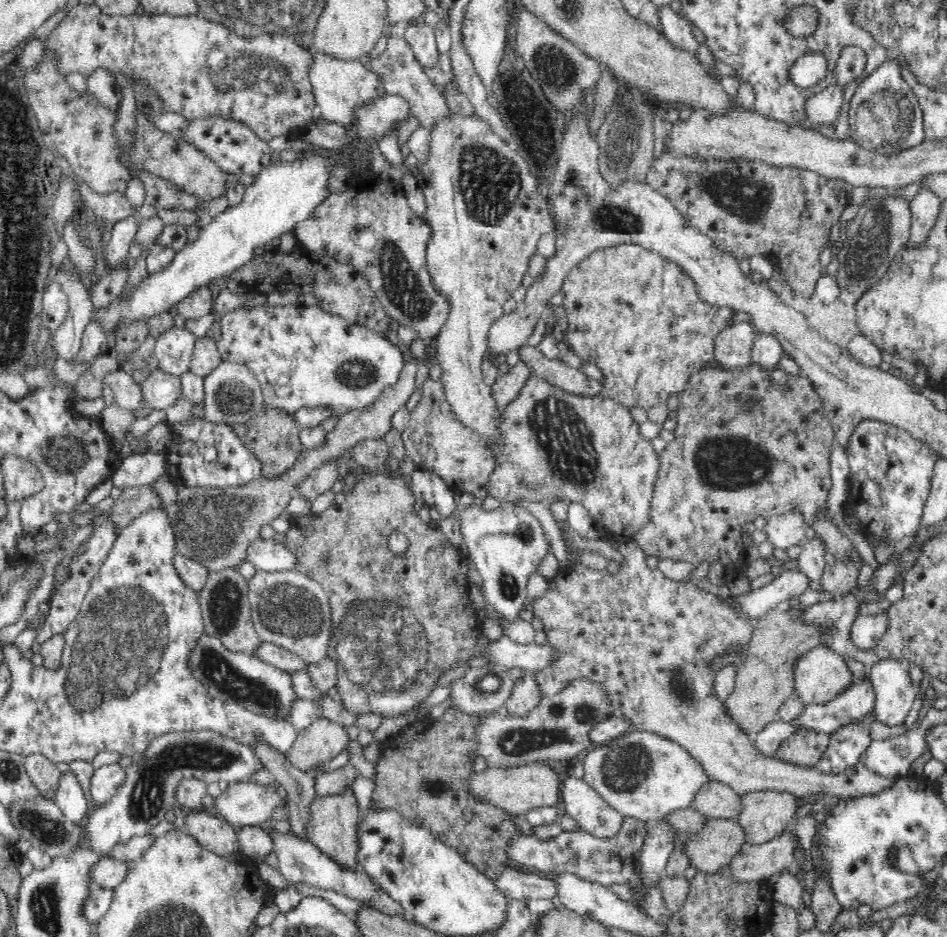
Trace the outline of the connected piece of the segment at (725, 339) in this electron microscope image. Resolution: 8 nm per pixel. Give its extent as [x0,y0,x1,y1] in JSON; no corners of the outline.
[714,322,755,369]

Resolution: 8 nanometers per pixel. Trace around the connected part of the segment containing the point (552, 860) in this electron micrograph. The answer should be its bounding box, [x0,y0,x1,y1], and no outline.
[504,818,647,887]

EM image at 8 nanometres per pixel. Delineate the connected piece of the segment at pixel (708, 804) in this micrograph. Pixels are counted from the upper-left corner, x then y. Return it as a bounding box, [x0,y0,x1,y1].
[691,780,742,819]

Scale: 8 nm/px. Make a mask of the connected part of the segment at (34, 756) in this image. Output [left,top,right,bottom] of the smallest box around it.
[23,753,61,800]

